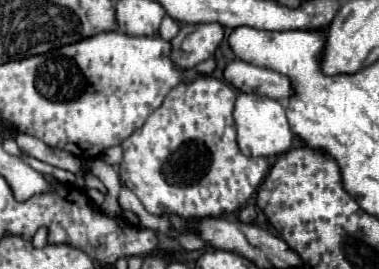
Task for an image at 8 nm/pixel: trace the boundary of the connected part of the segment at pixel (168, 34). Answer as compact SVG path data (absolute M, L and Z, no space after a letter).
M165 17L163 23L161 23L161 29L159 29L159 35L161 35L163 39L171 41L177 33L179 33L179 25L177 25L177 21L171 19L171 17Z

